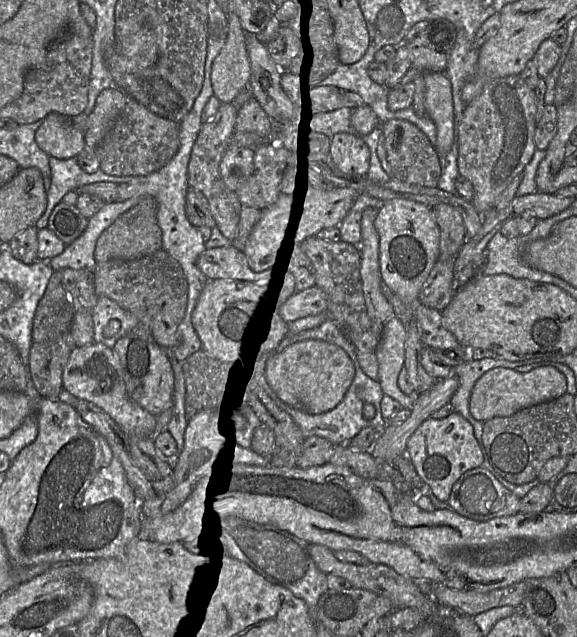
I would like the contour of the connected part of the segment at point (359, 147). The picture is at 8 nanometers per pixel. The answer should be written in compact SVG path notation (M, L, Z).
M339 133L332 139L331 158L335 167L350 177L366 177L371 152L360 135Z

